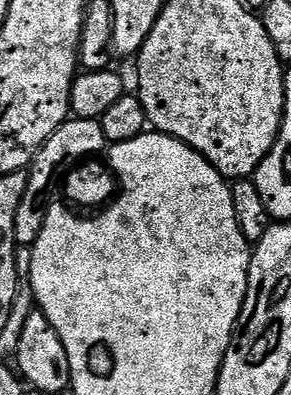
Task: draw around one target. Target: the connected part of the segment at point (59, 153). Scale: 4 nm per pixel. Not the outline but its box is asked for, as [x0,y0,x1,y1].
[16,117,106,248]

